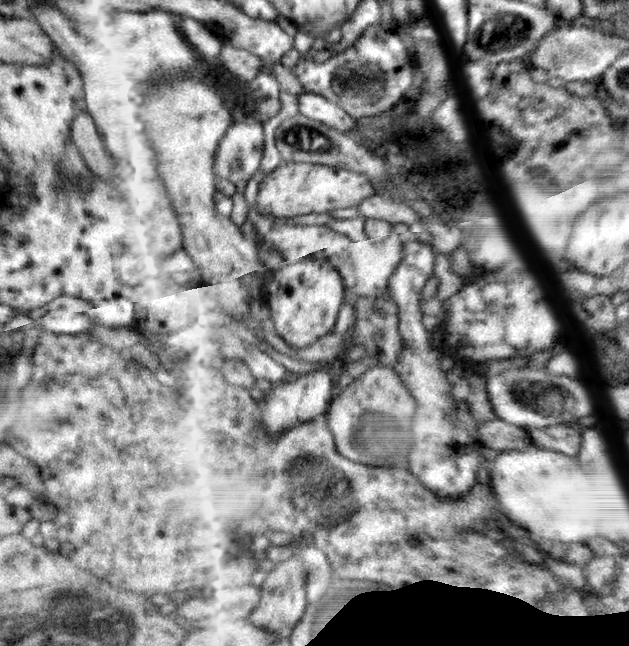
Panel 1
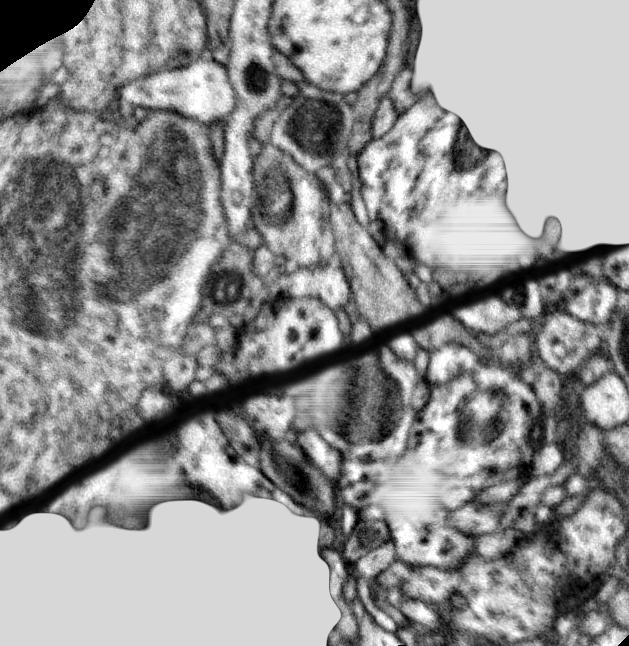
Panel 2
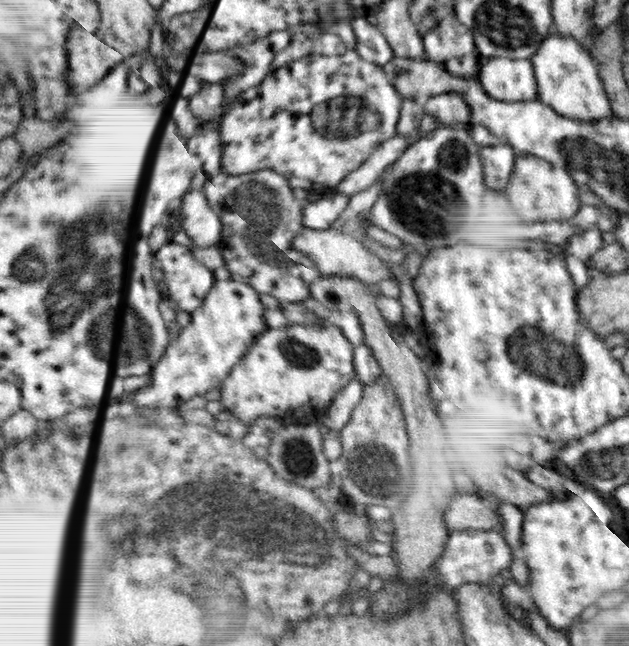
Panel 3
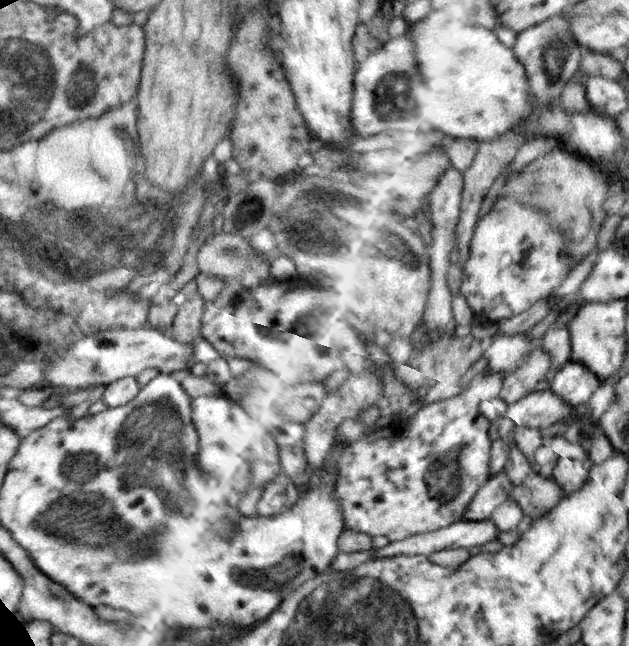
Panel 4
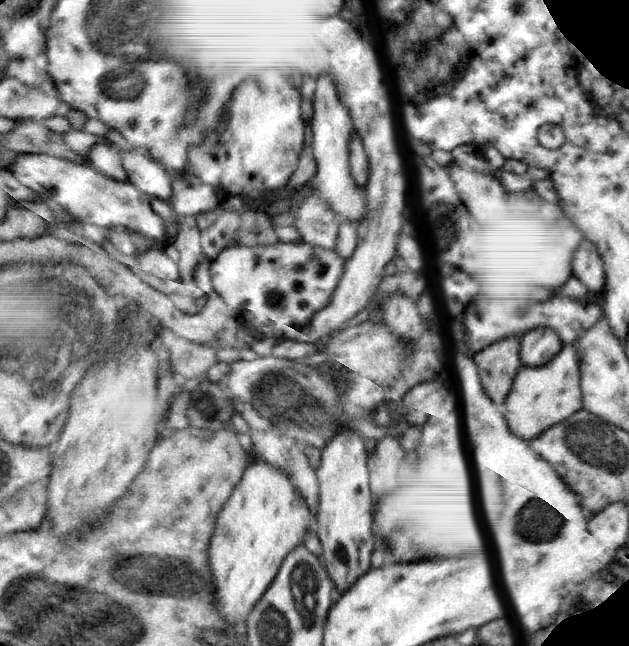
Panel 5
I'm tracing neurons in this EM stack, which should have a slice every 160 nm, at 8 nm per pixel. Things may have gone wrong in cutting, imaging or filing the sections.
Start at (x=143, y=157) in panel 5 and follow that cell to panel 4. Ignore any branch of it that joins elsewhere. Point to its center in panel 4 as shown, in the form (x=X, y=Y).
(x=119, y=393)

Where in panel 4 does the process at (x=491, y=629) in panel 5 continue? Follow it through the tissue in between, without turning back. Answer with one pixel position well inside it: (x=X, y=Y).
(x=609, y=98)

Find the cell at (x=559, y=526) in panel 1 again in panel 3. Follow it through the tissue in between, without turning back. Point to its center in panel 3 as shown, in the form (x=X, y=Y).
(x=577, y=546)

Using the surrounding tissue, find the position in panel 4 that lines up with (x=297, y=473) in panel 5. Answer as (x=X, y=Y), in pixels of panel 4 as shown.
(x=361, y=173)

